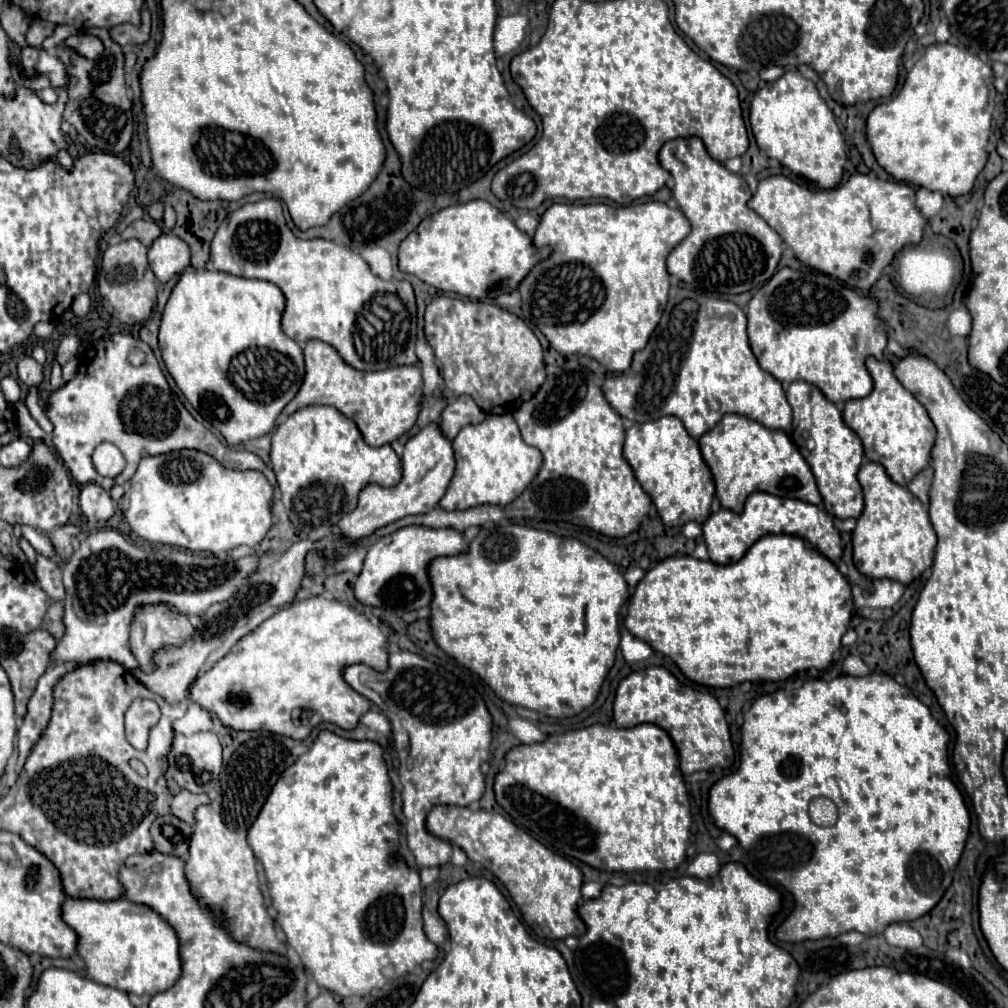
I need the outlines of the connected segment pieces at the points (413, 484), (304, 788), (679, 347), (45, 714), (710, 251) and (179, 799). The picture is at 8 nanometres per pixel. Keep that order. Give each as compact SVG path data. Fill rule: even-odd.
M438 424L422 428L414 438L410 438L404 446L404 456L402 456L402 480L400 484L384 490L374 490L374 484L368 484L360 496L358 496L358 506L356 510L348 512L342 516L338 522L340 536L344 540L360 540L376 532L378 528L392 524L404 516L410 514L426 514L430 512L440 498L444 496L450 478L454 474L454 454L452 454L452 444L440 434Z
M320 732L312 748L302 754L284 774L280 776L280 782L272 788L272 794L268 796L268 802L260 810L256 822L248 830L248 844L254 850L256 858L262 862L264 872L270 880L270 896L272 906L278 910L278 924L282 926L286 934L288 946L292 946L300 958L302 964L310 970L312 978L318 982L320 988L326 988L330 992L336 992L338 996L366 996L374 988L384 986L388 980L398 978L400 974L412 972L418 964L424 960L434 960L438 956L436 944L432 944L424 934L424 922L422 922L422 886L418 870L408 866L398 850L400 850L400 834L394 810L392 810L392 782L388 776L388 766L384 760L384 750L376 742L358 742L358 740L346 740L336 736L334 732Z
M680 288L676 296L670 298L648 346L634 354L630 370L608 378L602 390L610 406L622 418L630 418L632 422L650 422L672 414L682 420L692 438L700 438L704 432L712 430L712 426L716 426L716 422L720 422L720 418L728 412L748 416L772 430L792 430L792 408L786 400L782 384L772 374L762 370L752 354L746 334L746 314L742 308L728 300L696 294L688 288Z
M56 662L38 680L36 692L28 702L28 714L24 718L24 724L18 730L18 764L16 764L18 774L26 762L26 756L30 754L34 744L40 740L40 736L44 734L50 722L50 712L54 704L54 686L64 674L72 672L76 666L78 666L76 662L60 662L60 664Z
M676 138L666 142L660 150L660 162L672 174L674 178L672 194L692 224L692 232L670 252L666 262L668 272L694 288L702 288L704 294L714 296L742 294L764 286L774 276L778 262L782 258L782 238L754 210L748 208L752 192L746 180L740 174L726 170L722 162L714 160L706 152L704 142L700 138Z
M180 790L172 798L172 814L188 824L194 824L194 812L200 804L210 804L210 798L206 794L192 794L188 790Z

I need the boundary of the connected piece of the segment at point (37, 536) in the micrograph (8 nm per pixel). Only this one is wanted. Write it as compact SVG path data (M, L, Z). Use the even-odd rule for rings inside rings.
M20 524L20 532L34 546L34 550L38 554L42 554L42 556L56 556L56 548L50 542L48 534L44 534L44 532L40 532L40 530L32 528L32 526L26 526L26 524Z

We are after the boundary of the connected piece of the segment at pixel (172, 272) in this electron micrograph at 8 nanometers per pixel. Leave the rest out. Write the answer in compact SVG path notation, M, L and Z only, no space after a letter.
M162 234L148 250L148 264L158 282L166 284L190 264L190 250L172 234Z

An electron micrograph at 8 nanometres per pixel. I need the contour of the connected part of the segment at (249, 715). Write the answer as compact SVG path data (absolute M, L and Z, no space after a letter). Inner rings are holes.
M312 596L312 598L306 598L306 600L300 600L292 606L286 606L282 610L278 610L276 614L272 614L268 620L264 620L254 632L250 632L248 636L244 636L222 660L218 660L218 664L206 672L202 678L198 678L192 686L192 700L198 702L202 708L206 708L210 714L216 714L222 724L234 728L234 730L264 730L264 732L274 732L274 734L282 734L282 736L290 736L290 738L296 738L296 740L304 740L312 734L312 728L318 726L320 722L330 722L330 724L336 724L344 730L354 730L360 722L360 716L366 714L370 708L374 708L374 704L358 694L356 690L352 690L346 680L344 680L344 668L346 666L352 666L352 664L366 664L370 668L374 668L376 672L386 672L388 668L388 634L382 630L382 624L372 624L362 612L356 612L352 610L350 606L338 602L338 600L328 600L328 598L322 598L322 596Z

